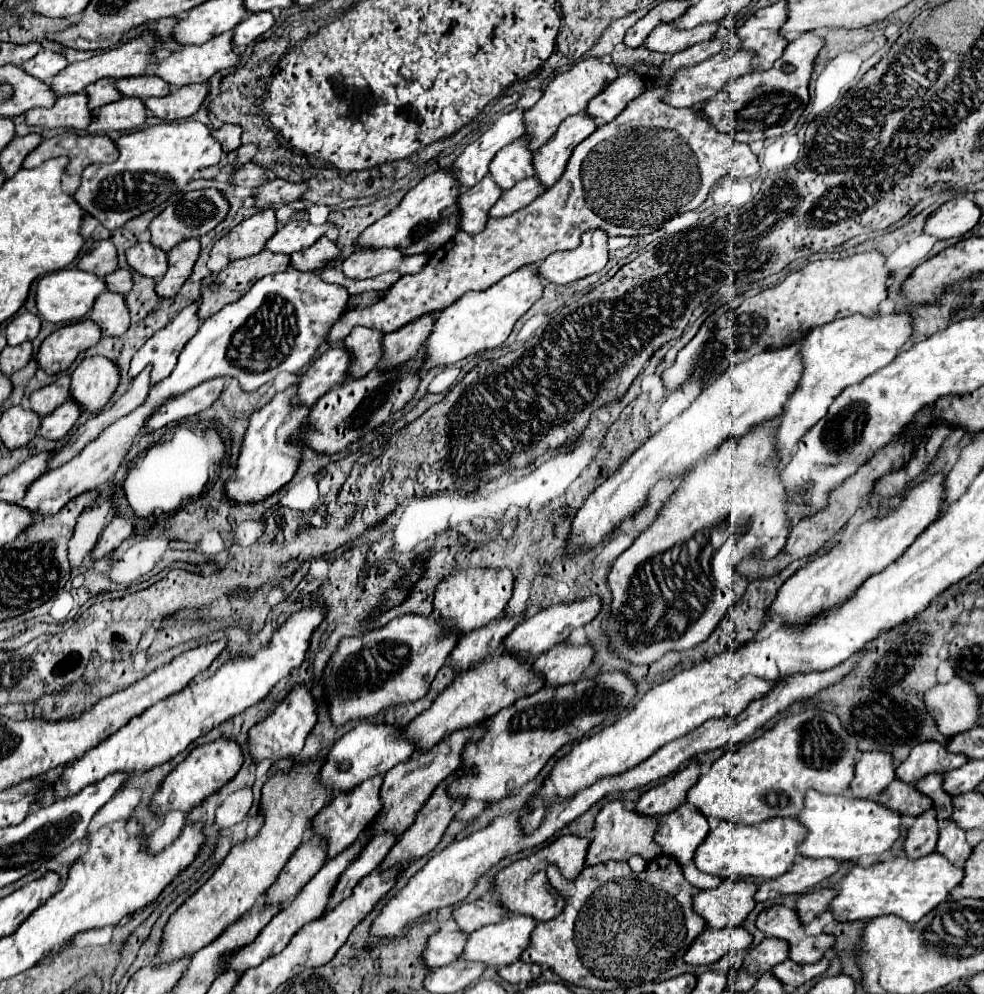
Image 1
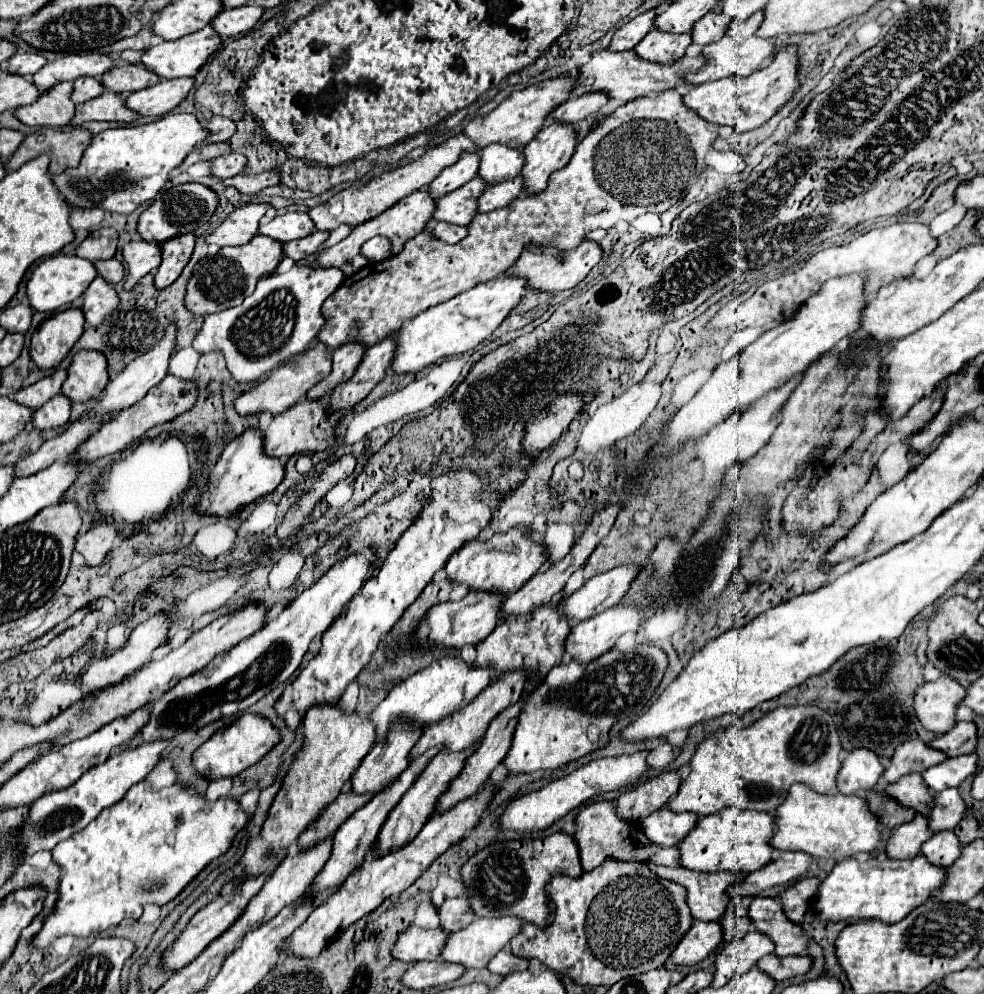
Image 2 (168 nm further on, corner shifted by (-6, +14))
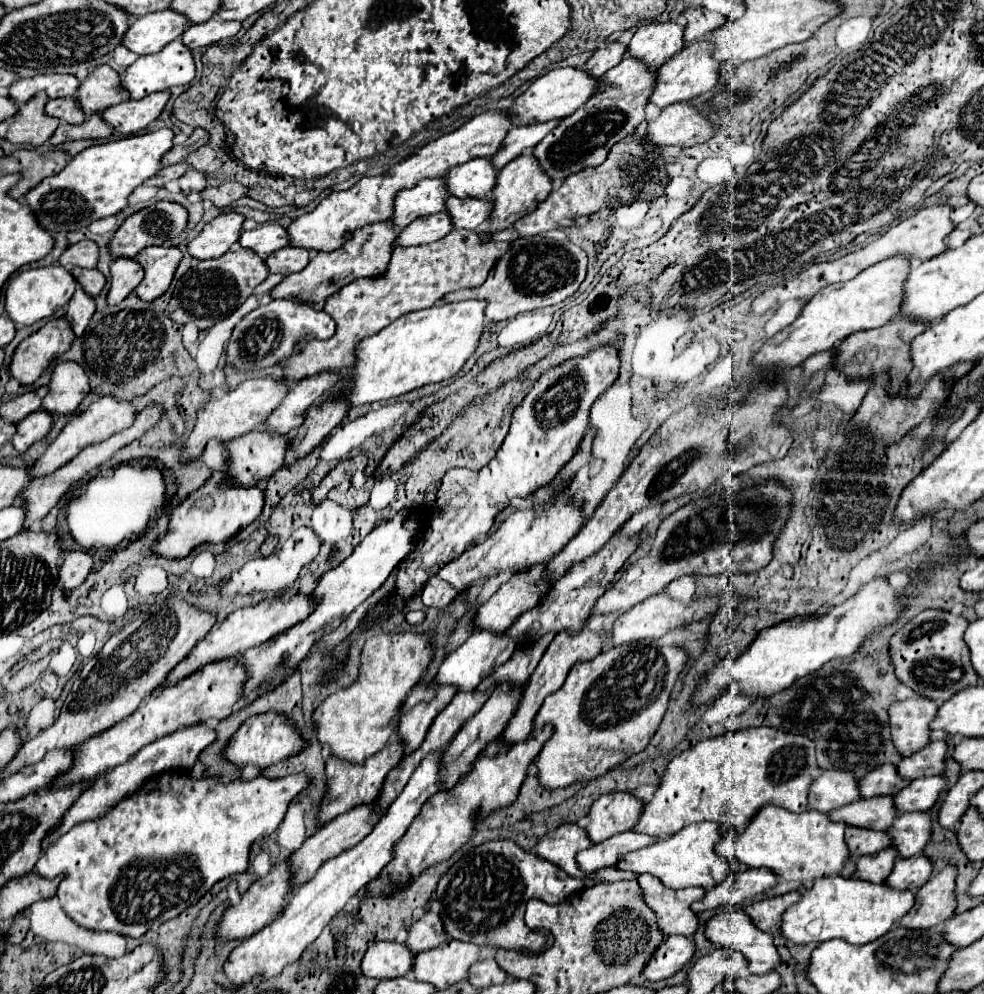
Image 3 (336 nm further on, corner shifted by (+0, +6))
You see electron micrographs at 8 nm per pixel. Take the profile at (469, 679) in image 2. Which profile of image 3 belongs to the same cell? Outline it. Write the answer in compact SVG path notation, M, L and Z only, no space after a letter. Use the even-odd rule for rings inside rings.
M473 632L467 642L463 646L459 646L457 650L453 650L451 654L447 654L447 658L443 660L443 664L439 666L435 678L433 678L433 688L441 688L441 686L455 686L457 692L469 692L475 690L487 676L493 674L493 670L501 664L505 664L513 652L517 648L517 642L509 640L503 634L495 634L495 632Z

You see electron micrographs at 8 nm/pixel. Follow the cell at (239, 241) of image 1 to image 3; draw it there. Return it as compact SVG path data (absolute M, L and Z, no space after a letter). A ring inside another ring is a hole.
M237 212L219 214L203 228L203 232L195 240L187 244L189 254L199 260L223 256L229 248L237 246L237 240L243 232L243 222L245 222L243 214Z

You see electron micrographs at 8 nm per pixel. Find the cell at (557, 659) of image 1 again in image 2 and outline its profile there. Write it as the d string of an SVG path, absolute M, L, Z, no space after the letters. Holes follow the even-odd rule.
M621 604L619 608L605 610L589 620L573 626L565 642L565 652L575 660L591 662L603 652L611 650L619 636L637 632L643 620L643 610L635 604Z

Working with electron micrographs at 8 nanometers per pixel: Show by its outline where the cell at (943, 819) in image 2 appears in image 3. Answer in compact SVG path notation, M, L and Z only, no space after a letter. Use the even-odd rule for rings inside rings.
M925 810L901 814L887 832L893 836L893 846L897 846L899 854L907 858L919 854L925 848L925 844L929 844L931 828L933 828L931 812Z

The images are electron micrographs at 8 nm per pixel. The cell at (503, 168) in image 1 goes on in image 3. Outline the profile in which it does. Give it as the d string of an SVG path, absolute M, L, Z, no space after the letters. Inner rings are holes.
M473 158L447 174L447 188L457 198L487 198L497 180L491 158Z

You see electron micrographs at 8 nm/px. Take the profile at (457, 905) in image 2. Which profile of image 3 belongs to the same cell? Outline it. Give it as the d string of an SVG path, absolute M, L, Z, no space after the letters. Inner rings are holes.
M427 912L421 920L413 922L405 944L417 954L417 952L431 950L431 948L443 944L447 938L449 938L449 934L445 932L445 926L441 924L441 916L435 912Z

